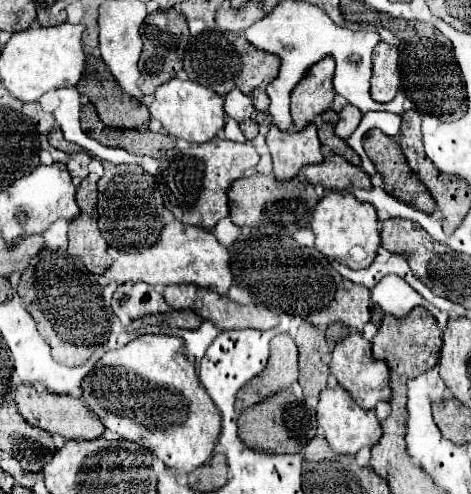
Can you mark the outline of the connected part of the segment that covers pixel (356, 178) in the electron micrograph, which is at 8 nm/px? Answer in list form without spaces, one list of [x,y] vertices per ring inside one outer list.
[[[327,154],[325,162],[317,166],[305,166],[301,170],[305,174],[305,180],[315,184],[321,184],[327,190],[349,190],[349,188],[365,188],[371,190],[371,178],[365,174],[363,168],[349,164],[345,158],[337,154]]]

